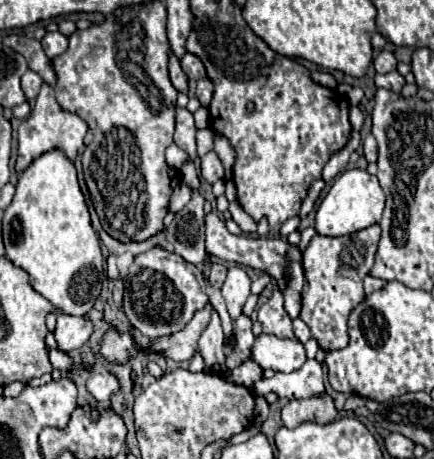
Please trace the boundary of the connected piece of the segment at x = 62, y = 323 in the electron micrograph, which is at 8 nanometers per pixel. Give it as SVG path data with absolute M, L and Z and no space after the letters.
M57 314L57 328L55 328L55 340L63 352L71 352L75 348L81 348L93 332L93 322L89 316L75 318L71 314Z

